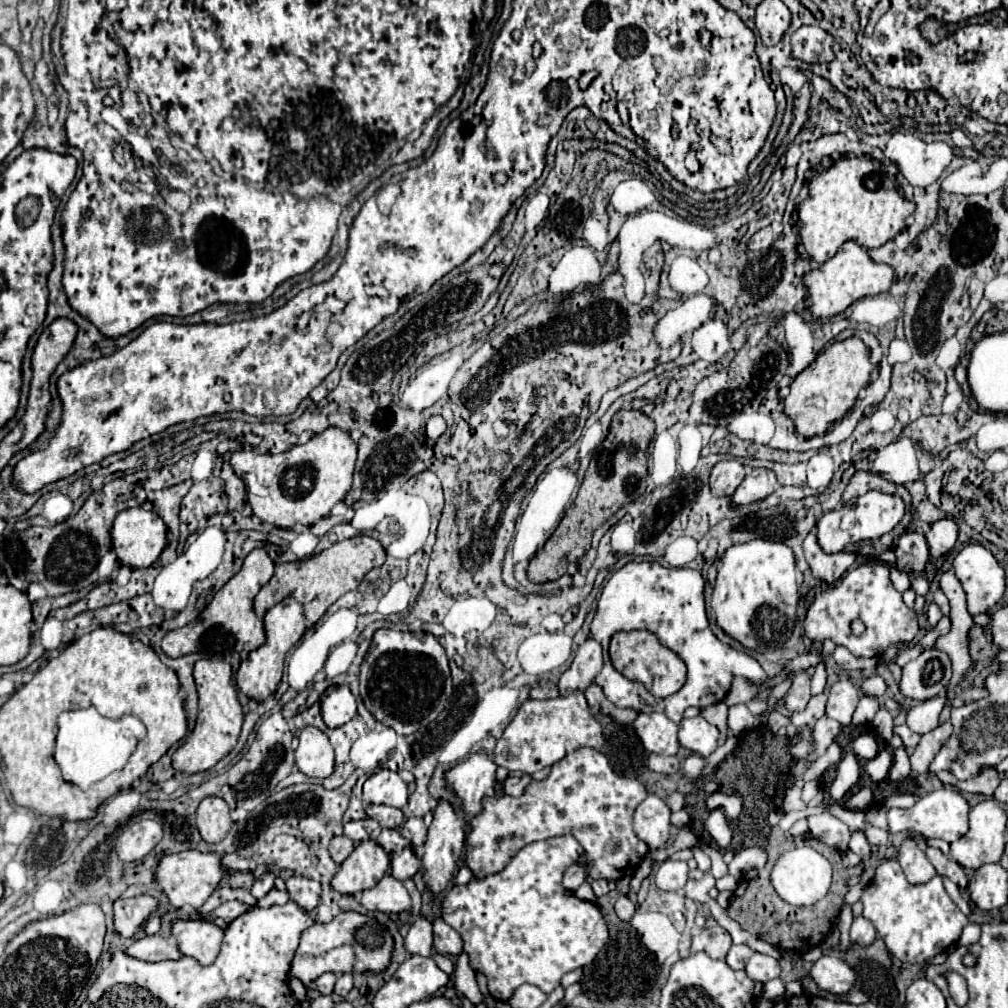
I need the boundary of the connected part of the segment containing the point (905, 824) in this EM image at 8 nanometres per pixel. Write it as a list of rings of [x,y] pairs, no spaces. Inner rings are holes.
[[[943,785],[941,789],[935,789],[927,795],[923,795],[913,807],[909,809],[891,809],[887,813],[887,821],[889,821],[889,833],[895,835],[899,831],[913,831],[913,833],[921,833],[925,839],[943,839],[947,843],[953,843],[957,839],[961,839],[967,829],[967,813],[969,813],[969,805],[965,801],[965,797],[951,785]]]

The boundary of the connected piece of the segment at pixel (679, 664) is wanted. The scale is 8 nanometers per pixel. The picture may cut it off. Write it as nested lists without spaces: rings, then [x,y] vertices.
[[[649,631],[617,633],[611,641],[609,653],[611,653],[613,665],[625,677],[629,677],[633,681],[641,681],[657,697],[669,697],[669,695],[677,693],[687,679],[687,667],[685,667],[683,659],[675,651],[671,651],[669,647],[661,645],[661,641]]]

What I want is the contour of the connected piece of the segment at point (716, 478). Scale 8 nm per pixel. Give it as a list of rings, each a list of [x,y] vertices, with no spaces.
[[[737,459],[721,461],[711,471],[711,491],[717,497],[729,497],[745,479],[745,467]]]

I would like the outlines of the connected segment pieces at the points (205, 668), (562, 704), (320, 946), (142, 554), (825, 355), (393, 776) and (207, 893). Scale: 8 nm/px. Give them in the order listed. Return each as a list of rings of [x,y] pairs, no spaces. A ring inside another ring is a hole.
[[[201,659],[193,671],[199,691],[199,715],[197,725],[185,743],[173,753],[173,767],[185,773],[201,773],[221,761],[235,745],[243,725],[243,709],[237,693],[231,685],[231,665],[223,659]]]
[[[575,691],[567,697],[555,697],[547,701],[527,699],[519,707],[513,721],[507,725],[503,737],[497,741],[493,761],[499,767],[507,767],[509,771],[523,771],[531,775],[543,767],[561,761],[565,755],[581,747],[601,749],[603,743],[605,741],[599,721],[591,715],[585,695],[581,691]]]
[[[345,911],[339,913],[331,923],[315,923],[313,927],[305,929],[301,935],[301,945],[295,951],[291,969],[289,969],[289,977],[291,979],[299,979],[303,985],[309,985],[313,981],[317,981],[323,973],[333,971],[333,973],[351,973],[351,971],[383,971],[389,965],[389,957],[391,957],[391,949],[393,949],[393,938],[389,933],[385,933],[381,929],[381,925],[377,925],[377,921],[355,913],[355,911]],[[367,927],[371,931],[373,941],[379,941],[379,945],[365,945],[363,941],[359,941],[357,933],[359,929]]]
[[[135,507],[135,509],[127,509],[127,511],[121,511],[117,517],[115,517],[115,523],[113,523],[113,551],[117,553],[119,561],[131,569],[137,569],[137,567],[149,567],[153,565],[161,551],[165,549],[167,545],[167,527],[163,523],[163,519],[157,515],[157,513],[151,513],[151,511],[145,511],[141,507]]]
[[[849,337],[821,351],[817,359],[795,377],[791,393],[785,397],[785,413],[793,419],[797,433],[803,437],[823,435],[833,423],[841,421],[855,405],[859,391],[869,383],[871,371],[869,349],[859,337]]]
[[[381,769],[363,783],[362,803],[365,810],[372,804],[404,809],[408,798],[408,787],[395,771]]]
[[[181,851],[165,855],[155,871],[155,879],[159,881],[163,893],[169,897],[169,903],[173,907],[179,909],[183,905],[191,905],[193,909],[199,909],[211,897],[211,893],[217,889],[219,881],[225,875],[221,859],[223,855],[219,853],[201,853],[201,851]]]

